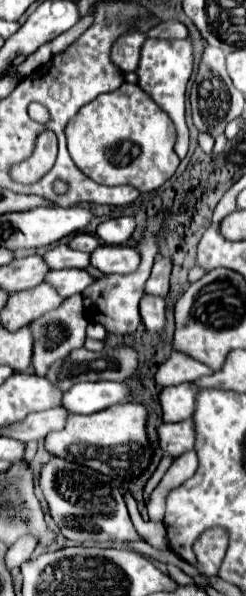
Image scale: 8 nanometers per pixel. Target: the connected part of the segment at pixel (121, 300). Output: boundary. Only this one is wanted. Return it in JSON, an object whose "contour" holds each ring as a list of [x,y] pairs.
{"contour":[[[161,212],[157,218],[149,220],[147,230],[143,234],[143,240],[139,242],[139,254],[141,254],[141,264],[137,268],[137,272],[133,274],[111,274],[105,280],[97,280],[93,282],[93,286],[89,286],[83,294],[83,304],[85,308],[89,308],[89,318],[97,324],[103,324],[107,328],[107,332],[117,332],[117,334],[129,334],[135,332],[141,318],[139,318],[139,300],[143,298],[143,286],[151,274],[151,266],[153,260],[157,256],[157,244],[155,244],[155,236],[159,234],[157,230],[161,228],[161,220],[165,218],[165,214]]]}

